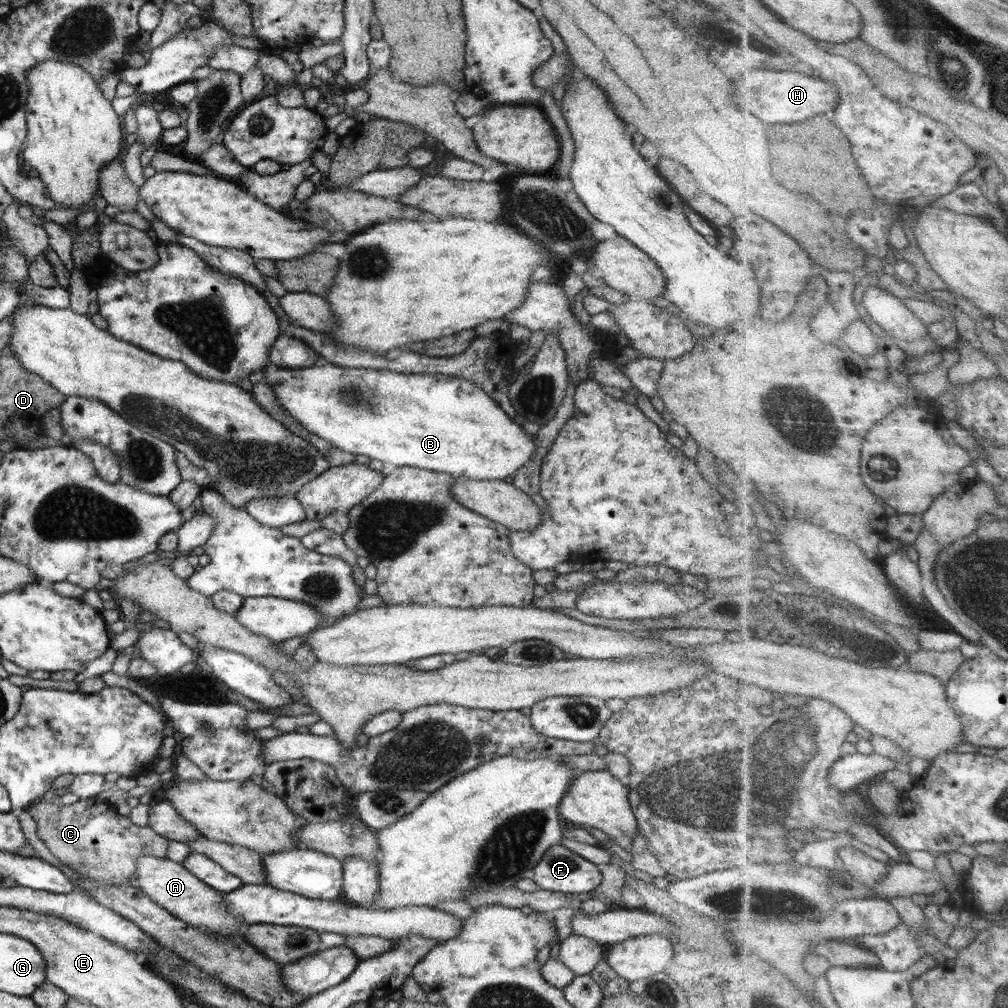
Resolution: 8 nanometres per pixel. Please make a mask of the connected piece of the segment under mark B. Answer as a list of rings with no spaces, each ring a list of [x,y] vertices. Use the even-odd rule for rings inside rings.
[[[328,362],[299,369],[270,366],[264,373],[275,400],[306,430],[344,452],[381,461],[388,469],[408,466],[446,473],[454,479],[494,482],[516,476],[536,456],[535,435],[526,433],[521,421],[510,418],[485,390],[465,377],[346,368]]]

